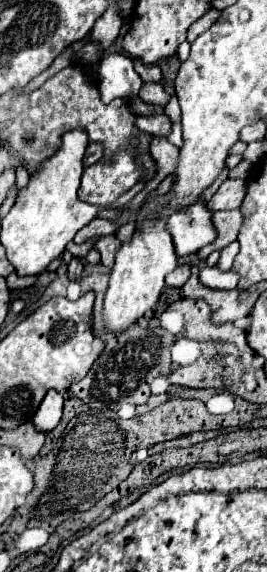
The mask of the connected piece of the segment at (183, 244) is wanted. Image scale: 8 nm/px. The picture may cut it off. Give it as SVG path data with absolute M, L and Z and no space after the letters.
M196 202L194 206L170 214L166 230L174 240L178 256L196 254L202 246L210 244L216 238L212 226L212 212L202 202Z

